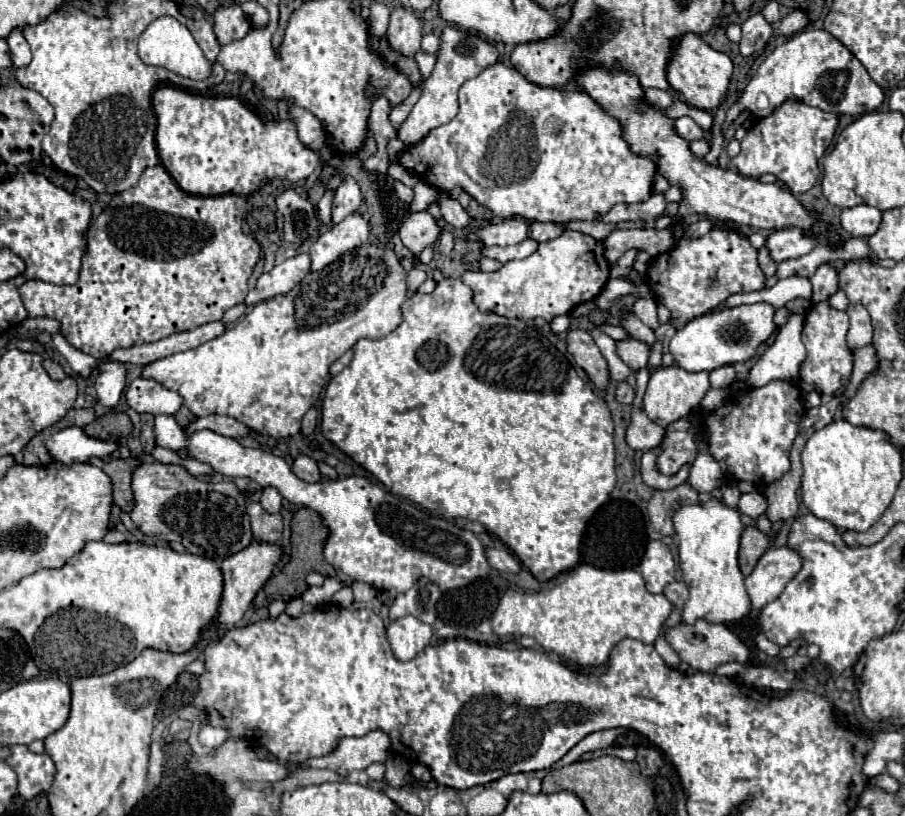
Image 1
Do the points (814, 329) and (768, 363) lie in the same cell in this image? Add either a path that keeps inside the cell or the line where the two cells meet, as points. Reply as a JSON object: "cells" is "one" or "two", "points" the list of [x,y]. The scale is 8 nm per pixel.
{"cells":"two","points":[[799,381],[799,372],[806,358],[806,348],[802,341],[802,331],[806,316]]}

